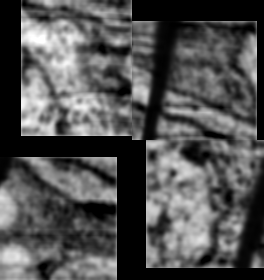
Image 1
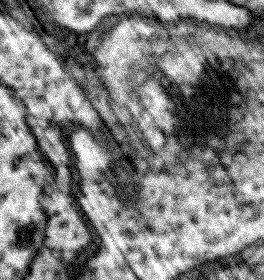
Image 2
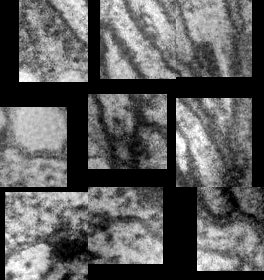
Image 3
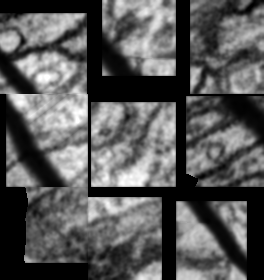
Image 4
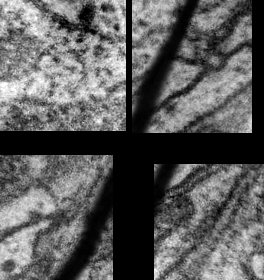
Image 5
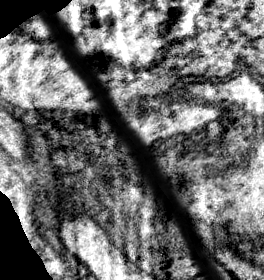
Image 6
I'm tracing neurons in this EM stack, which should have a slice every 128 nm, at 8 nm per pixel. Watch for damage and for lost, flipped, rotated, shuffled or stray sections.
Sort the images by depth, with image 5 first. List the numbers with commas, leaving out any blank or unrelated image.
5, 4, 3, 1, 6, 2

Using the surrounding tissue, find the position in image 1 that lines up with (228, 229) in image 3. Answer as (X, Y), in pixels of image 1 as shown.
(58, 72)

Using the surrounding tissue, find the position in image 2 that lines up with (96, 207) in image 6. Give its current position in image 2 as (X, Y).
(162, 30)

